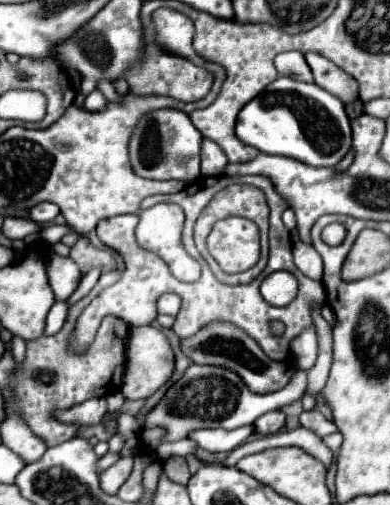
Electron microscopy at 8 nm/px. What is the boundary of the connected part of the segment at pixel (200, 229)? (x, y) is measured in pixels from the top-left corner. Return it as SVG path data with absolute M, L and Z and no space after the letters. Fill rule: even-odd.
M229 185L227 189L219 191L219 193L213 197L213 201L203 209L201 217L197 219L197 223L195 223L195 243L197 243L199 253L205 257L205 261L209 263L209 267L211 267L211 271L213 271L213 275L215 275L219 281L223 281L223 283L227 283L227 285L245 285L245 283L255 281L255 279L259 277L259 273L265 269L265 265L267 265L267 259L269 259L269 255L267 255L267 231L269 231L269 205L267 205L267 199L263 197L263 191L257 189L257 187L251 187L251 185ZM231 215L239 215L239 217L247 217L247 219L255 221L255 223L259 225L259 231L261 231L261 259L259 259L259 263L257 263L255 267L251 267L249 271L237 273L237 275L227 275L227 273L223 273L223 271L219 269L217 261L211 257L211 253L207 253L207 235L211 233L211 227L213 227L219 219L225 219L225 217L231 217Z

